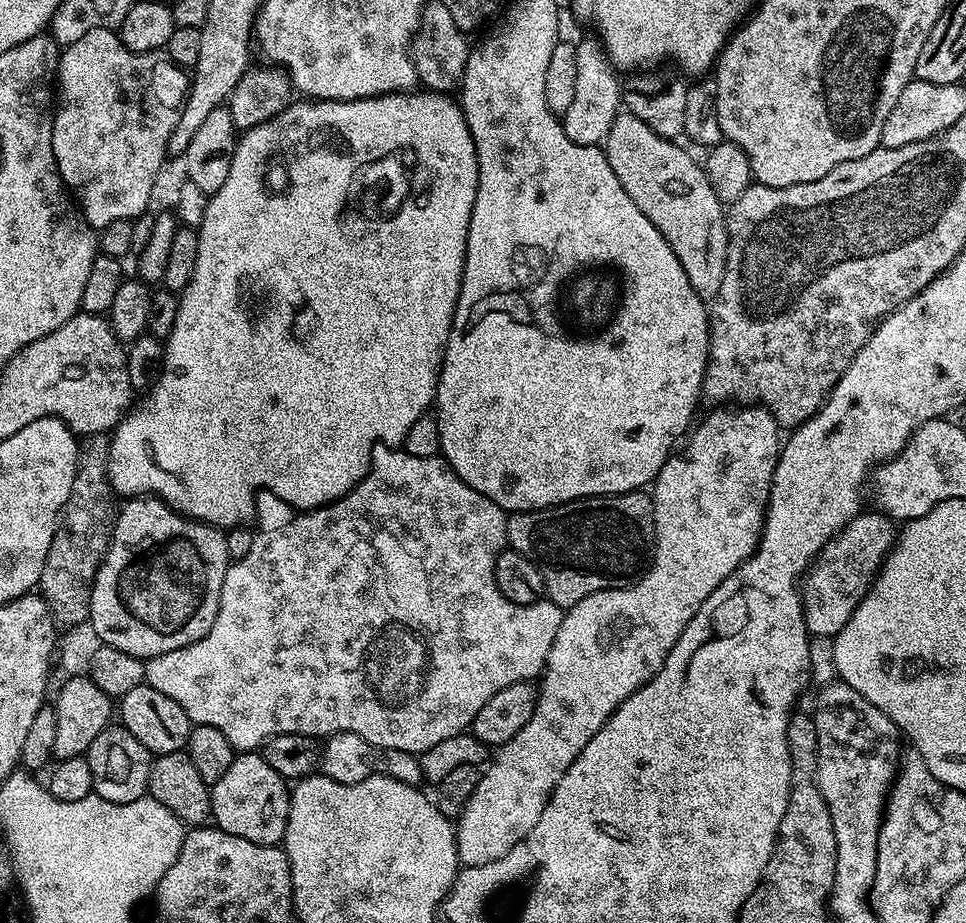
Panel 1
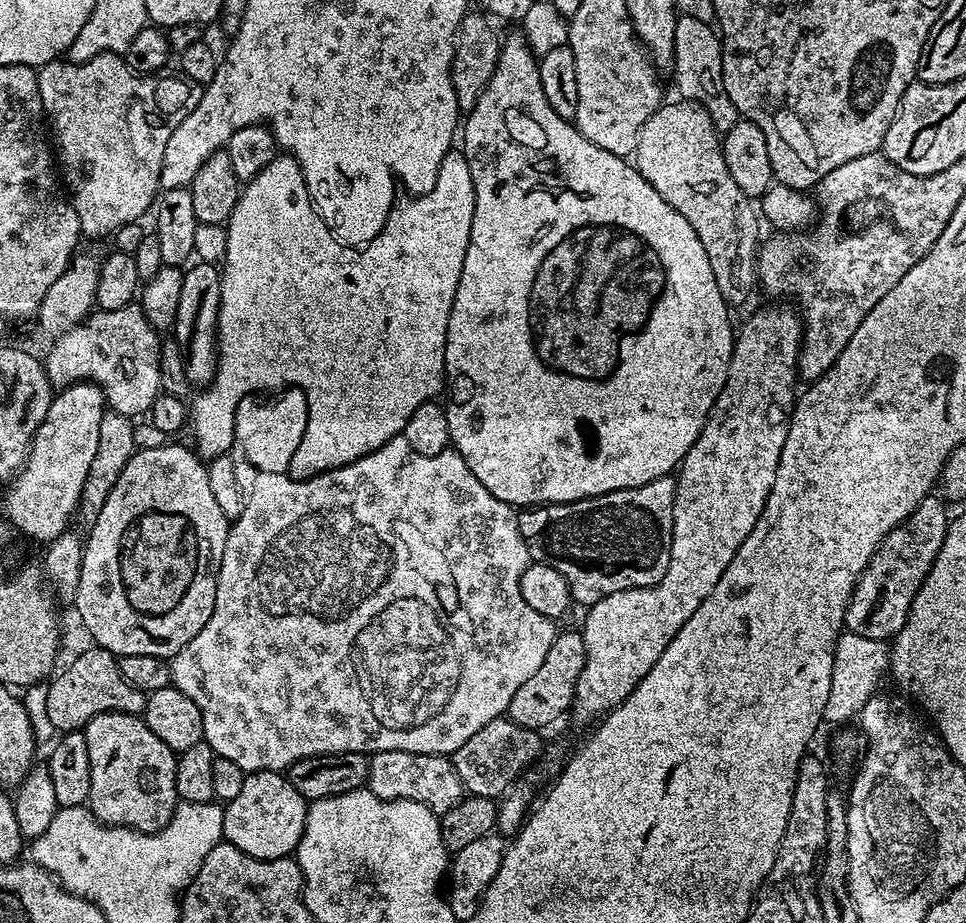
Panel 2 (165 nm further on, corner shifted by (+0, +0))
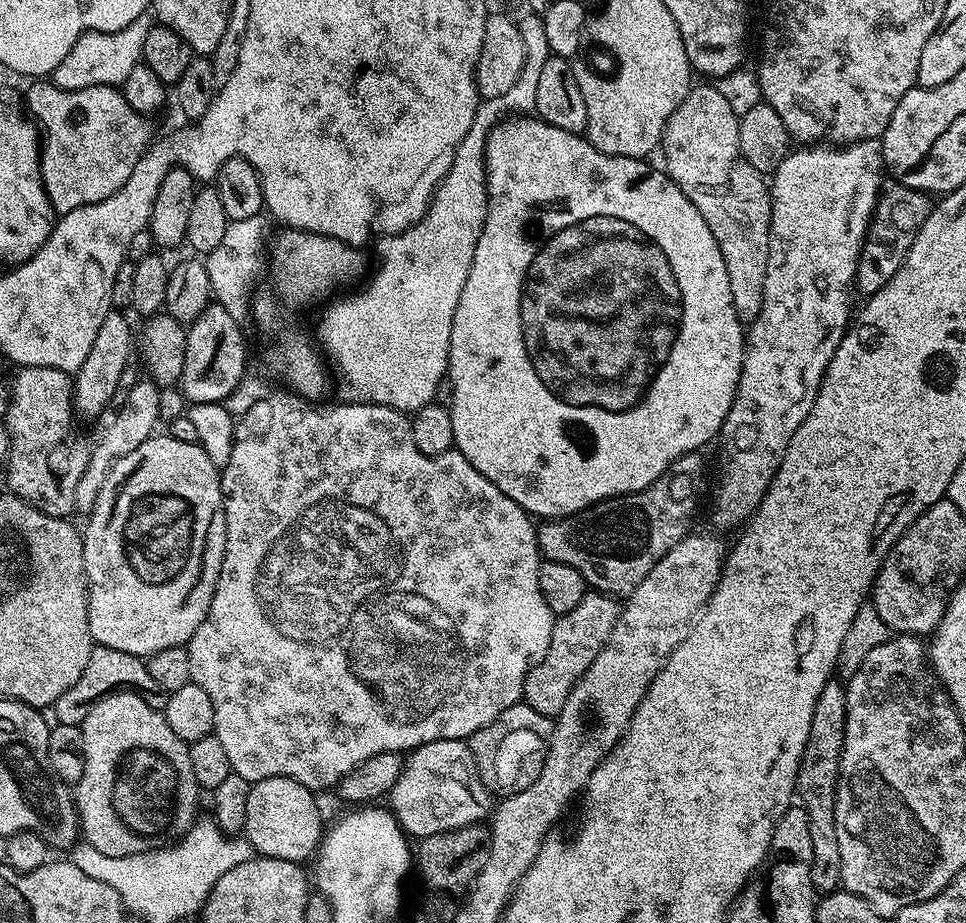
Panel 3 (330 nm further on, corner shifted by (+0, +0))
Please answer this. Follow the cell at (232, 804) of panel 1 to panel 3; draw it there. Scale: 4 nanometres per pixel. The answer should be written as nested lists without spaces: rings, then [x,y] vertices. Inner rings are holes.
[[[271,776],[255,781],[246,801],[243,839],[250,842],[253,853],[297,862],[311,861],[317,855],[326,824],[320,821],[317,793],[294,782],[289,776]]]

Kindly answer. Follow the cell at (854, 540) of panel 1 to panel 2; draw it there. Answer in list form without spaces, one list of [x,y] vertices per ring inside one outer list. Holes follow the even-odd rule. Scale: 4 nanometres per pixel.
[[[929,494],[921,504],[904,519],[903,524],[892,529],[876,548],[872,561],[860,575],[860,582],[848,601],[844,612],[847,631],[882,641],[891,641],[902,630],[908,611],[925,577],[928,576],[938,550],[946,538],[950,512],[944,509],[945,501],[939,495]]]

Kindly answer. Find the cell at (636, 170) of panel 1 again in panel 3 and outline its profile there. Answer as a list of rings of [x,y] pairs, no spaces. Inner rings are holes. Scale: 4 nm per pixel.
[[[697,83],[686,94],[682,106],[670,114],[664,127],[662,153],[664,152],[663,171],[675,182],[698,206],[698,214],[706,218],[706,226],[710,226],[710,234],[714,234],[714,242],[718,242],[718,250],[722,250],[722,258],[726,262],[726,274],[730,274],[730,298],[734,298],[734,310],[740,323],[747,326],[753,324],[762,310],[764,287],[766,286],[766,262],[768,261],[768,243],[770,242],[770,222],[772,221],[772,193],[767,179],[742,154],[742,146],[738,142],[738,126],[740,117],[734,114],[730,102],[722,98],[722,94],[711,83]]]

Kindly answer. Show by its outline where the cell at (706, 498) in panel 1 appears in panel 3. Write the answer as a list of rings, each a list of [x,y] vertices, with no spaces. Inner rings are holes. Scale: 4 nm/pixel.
[[[857,140],[855,144],[845,144],[843,146],[800,146],[797,149],[797,152],[796,149],[789,151],[788,157],[780,163],[778,170],[770,180],[772,221],[770,222],[764,301],[758,318],[753,324],[747,325],[744,361],[742,362],[742,374],[738,378],[738,390],[734,394],[732,409],[726,418],[726,422],[720,427],[718,437],[720,473],[716,476],[716,497],[712,500],[712,520],[716,524],[721,524],[724,528],[732,528],[735,524],[737,526],[743,525],[755,512],[764,495],[768,493],[768,483],[774,478],[774,474],[786,454],[786,446],[790,446],[790,438],[794,438],[794,430],[798,430],[798,426],[802,426],[802,422],[806,422],[806,414],[810,414],[810,406],[814,406],[814,402],[818,398],[818,390],[822,386],[822,378],[830,366],[830,358],[834,358],[834,350],[838,350],[845,332],[850,327],[848,307],[852,304],[852,296],[854,297],[860,251],[864,245],[864,239],[868,237],[868,225],[872,223],[876,211],[876,201],[879,200],[882,191],[880,172],[882,176],[885,171],[884,158],[880,154],[880,145],[876,140]]]

